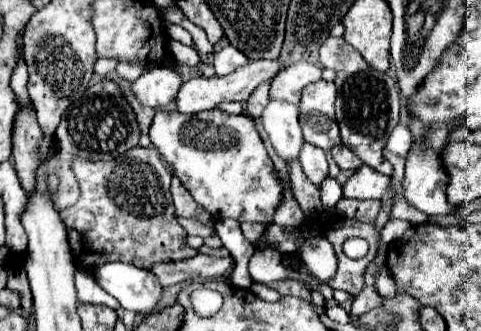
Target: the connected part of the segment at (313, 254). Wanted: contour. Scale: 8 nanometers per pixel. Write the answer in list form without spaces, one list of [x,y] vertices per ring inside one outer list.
[[[317,235],[317,237],[311,237],[303,243],[303,247],[299,249],[299,255],[301,255],[301,261],[309,267],[309,271],[321,279],[321,281],[327,281],[335,275],[335,251],[333,251],[333,245],[323,237],[323,235]]]

